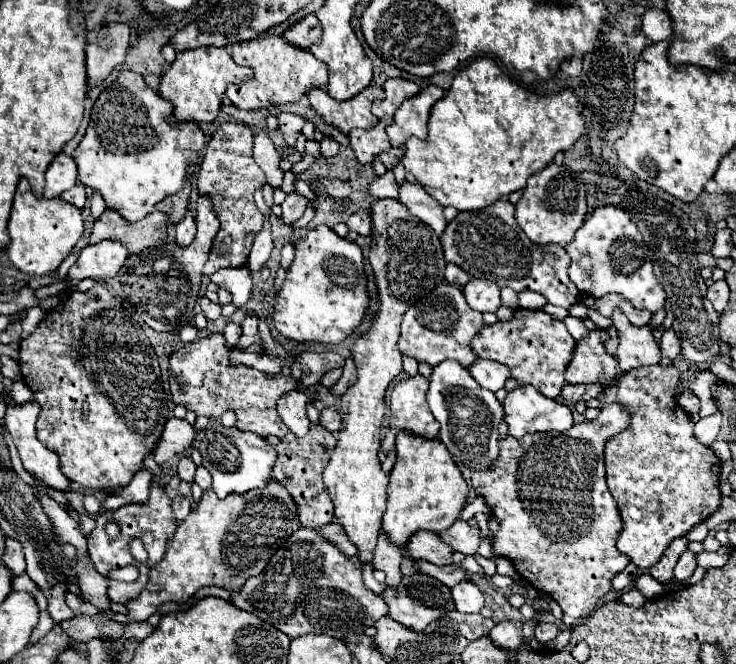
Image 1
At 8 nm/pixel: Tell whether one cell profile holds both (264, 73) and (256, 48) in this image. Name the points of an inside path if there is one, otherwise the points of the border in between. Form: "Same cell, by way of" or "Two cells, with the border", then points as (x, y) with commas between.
Same cell, by way of (265, 61)

